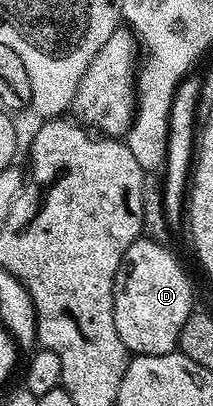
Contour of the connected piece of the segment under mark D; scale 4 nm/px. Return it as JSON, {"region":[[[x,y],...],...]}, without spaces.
{"region":[[[144,235],[127,251],[123,262],[123,272],[113,286],[113,314],[115,315],[115,331],[119,331],[119,339],[123,339],[130,354],[146,357],[147,355],[163,355],[174,352],[178,348],[180,332],[189,314],[194,312],[193,285],[185,274],[183,266],[177,262],[168,244],[153,241]]]}

